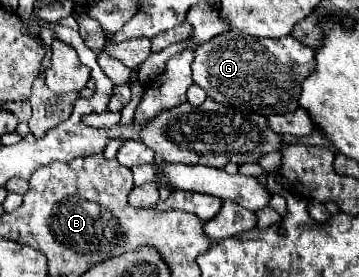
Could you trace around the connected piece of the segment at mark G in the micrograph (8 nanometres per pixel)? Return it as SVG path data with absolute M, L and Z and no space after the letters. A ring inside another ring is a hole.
M231 30L197 46L193 60L193 82L201 84L201 88L207 92L209 98L219 100L223 104L227 102L237 108L247 108L247 112L259 112L265 116L287 114L299 108L301 82L313 72L313 68L315 68L315 50L297 42L293 36L255 38L239 30Z

